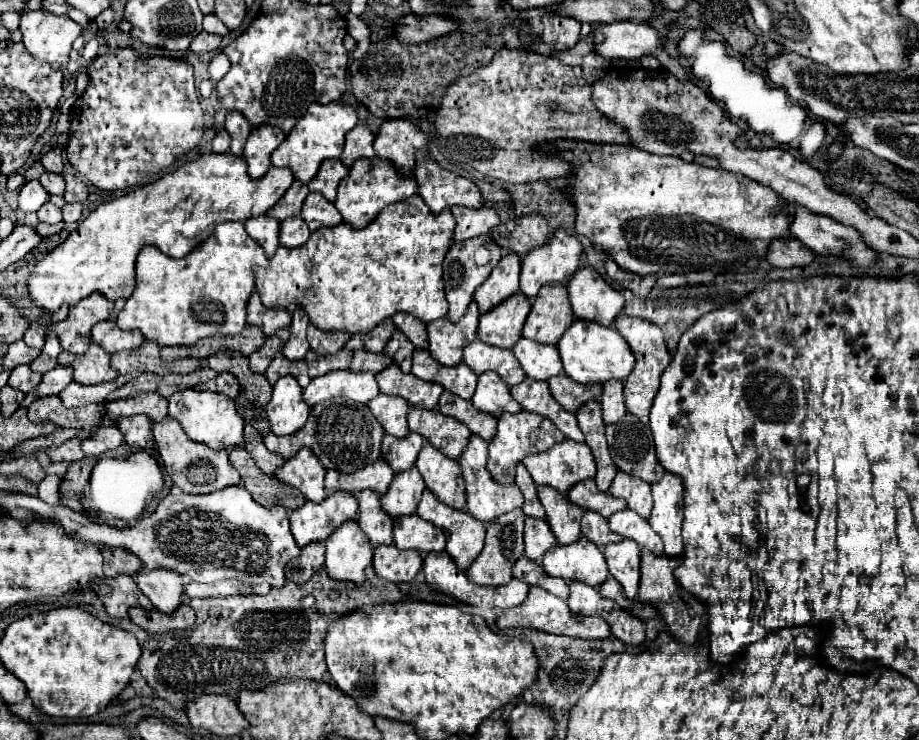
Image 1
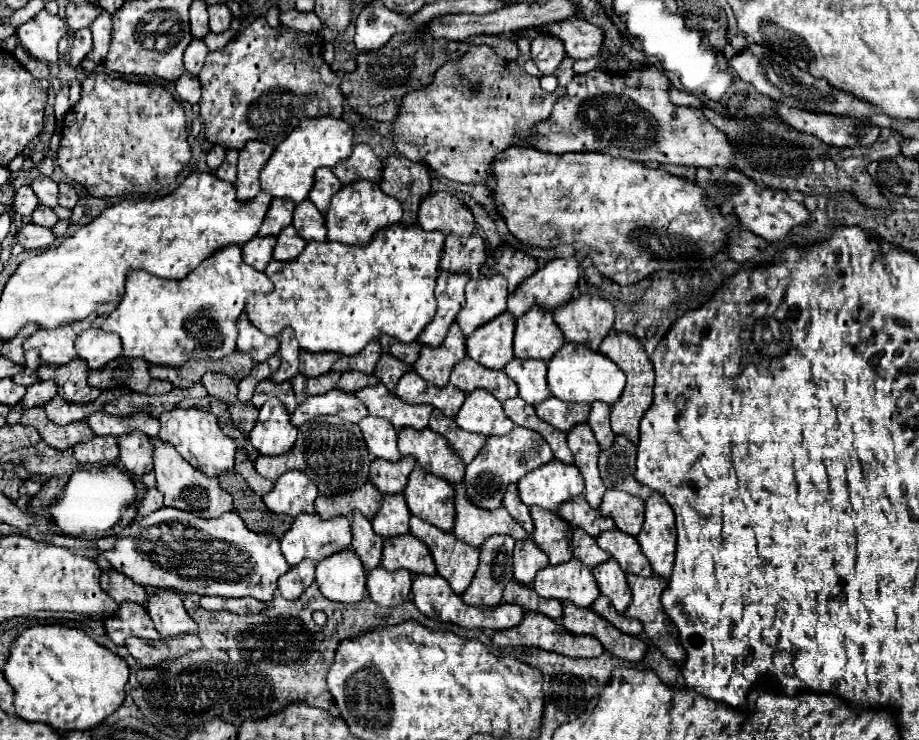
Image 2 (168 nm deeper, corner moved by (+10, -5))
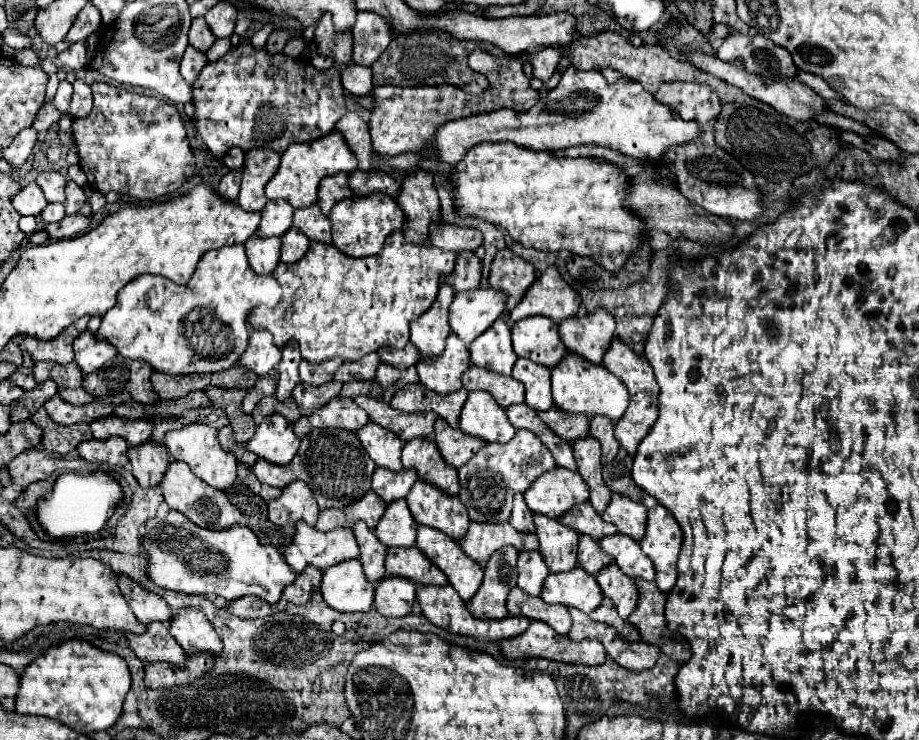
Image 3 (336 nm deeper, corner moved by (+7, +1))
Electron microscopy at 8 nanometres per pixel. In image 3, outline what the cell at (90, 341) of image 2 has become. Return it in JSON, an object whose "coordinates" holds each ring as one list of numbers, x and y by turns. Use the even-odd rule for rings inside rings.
{"coordinates":[[89,329,79,333,79,337,73,341,73,351,75,351,75,363,81,367,83,373,97,371,105,361,117,355,115,347,103,343,103,339,99,339]]}

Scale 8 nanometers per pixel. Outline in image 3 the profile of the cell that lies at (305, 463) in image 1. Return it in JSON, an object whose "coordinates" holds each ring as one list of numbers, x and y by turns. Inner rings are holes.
{"coordinates":[[295,481,289,483,279,499,269,503,269,519,275,525,289,525,297,521,305,521,307,525,315,525,319,515,319,505,315,501,313,491,309,491,307,483]]}

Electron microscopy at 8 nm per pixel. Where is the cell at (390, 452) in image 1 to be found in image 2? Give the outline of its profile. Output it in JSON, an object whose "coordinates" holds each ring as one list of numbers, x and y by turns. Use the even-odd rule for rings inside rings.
{"coordinates":[[402,457,396,465,392,465,390,461,376,459,370,465,370,481,382,495,402,493,414,465,416,461,412,461,412,457]]}

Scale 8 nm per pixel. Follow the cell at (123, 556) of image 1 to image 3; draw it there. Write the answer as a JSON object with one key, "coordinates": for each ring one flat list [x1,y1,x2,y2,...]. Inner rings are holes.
{"coordinates":[[117,575,117,577,119,577,119,589,121,589,129,609,135,613,135,617,141,623,169,621,171,619,169,605,157,593,143,589,139,583,133,583,125,575]]}

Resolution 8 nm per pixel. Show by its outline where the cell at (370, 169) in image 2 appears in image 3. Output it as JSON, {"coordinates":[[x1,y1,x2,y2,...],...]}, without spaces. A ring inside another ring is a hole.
{"coordinates":[[355,169,349,175,349,183,355,195,367,195,373,191,387,193,395,197,399,193,399,183,385,171,359,171]]}

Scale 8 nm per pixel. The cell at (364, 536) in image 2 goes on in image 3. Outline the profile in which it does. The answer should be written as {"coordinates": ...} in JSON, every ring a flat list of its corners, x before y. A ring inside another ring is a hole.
{"coordinates":[[355,523,353,527,355,539,359,543,361,549,361,563,363,563,363,571,367,575,367,579,371,583,377,583,383,579,385,575,385,555,387,555,387,547,383,543,379,543,379,539,375,537,375,533,363,525,363,523]]}

